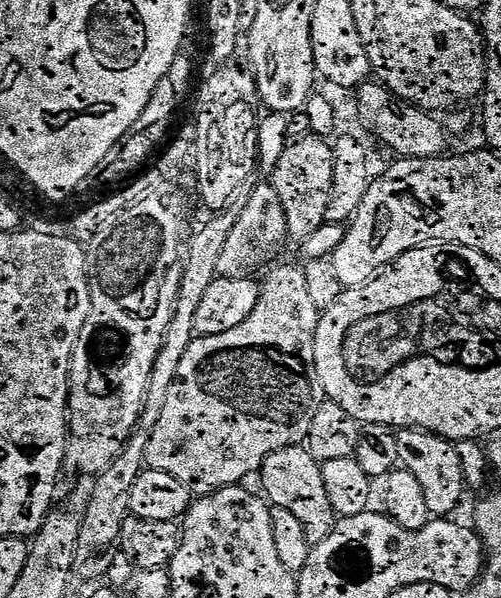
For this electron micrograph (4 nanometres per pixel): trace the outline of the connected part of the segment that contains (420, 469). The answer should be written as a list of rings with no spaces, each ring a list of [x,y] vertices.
[[[401,429],[396,432],[399,463],[404,470],[410,471],[423,489],[423,498],[427,501],[430,516],[449,517],[461,503],[467,484],[461,458],[456,446],[442,435],[432,435],[429,431]]]

